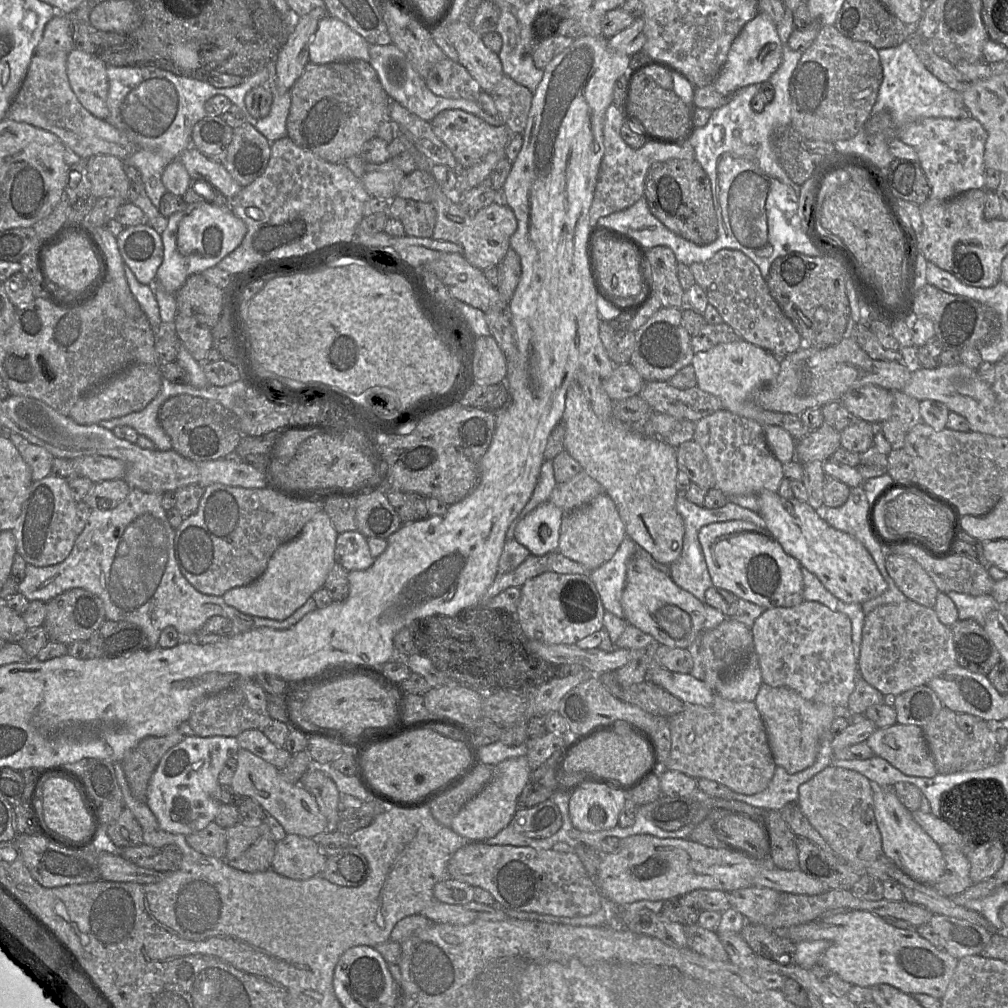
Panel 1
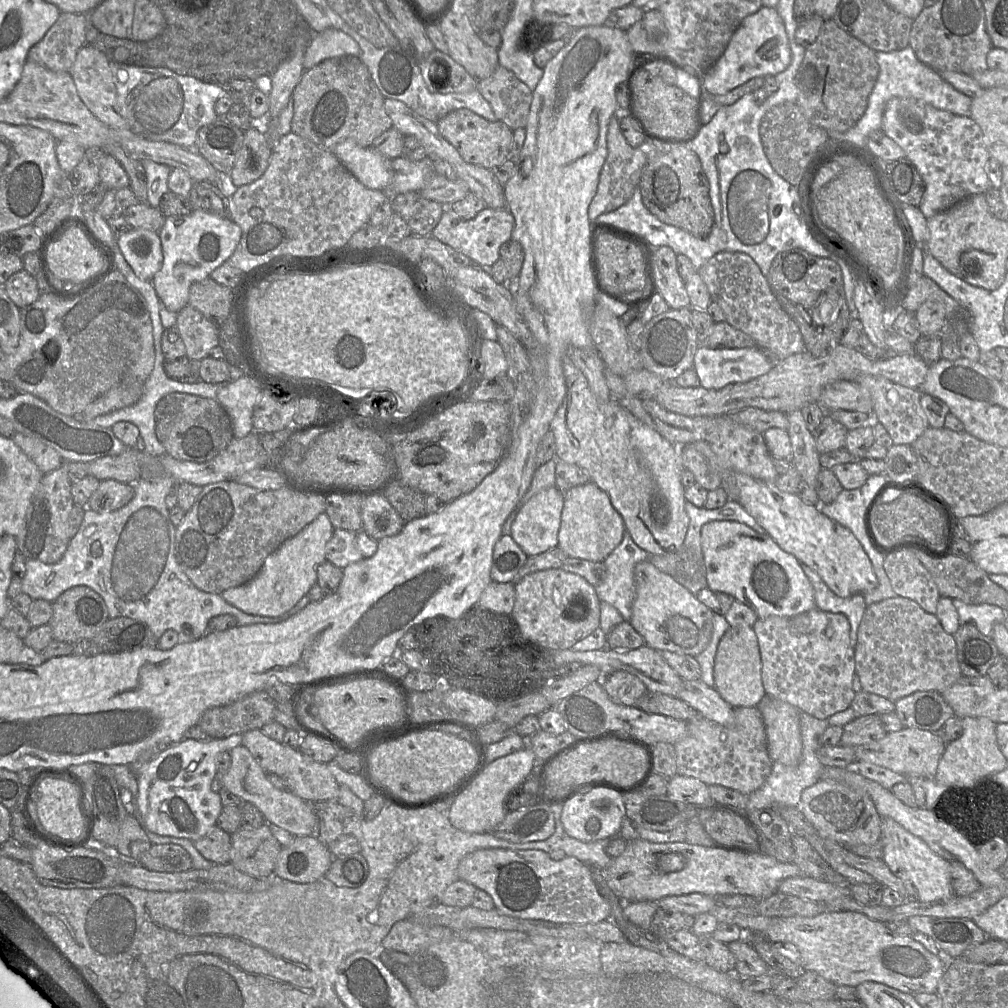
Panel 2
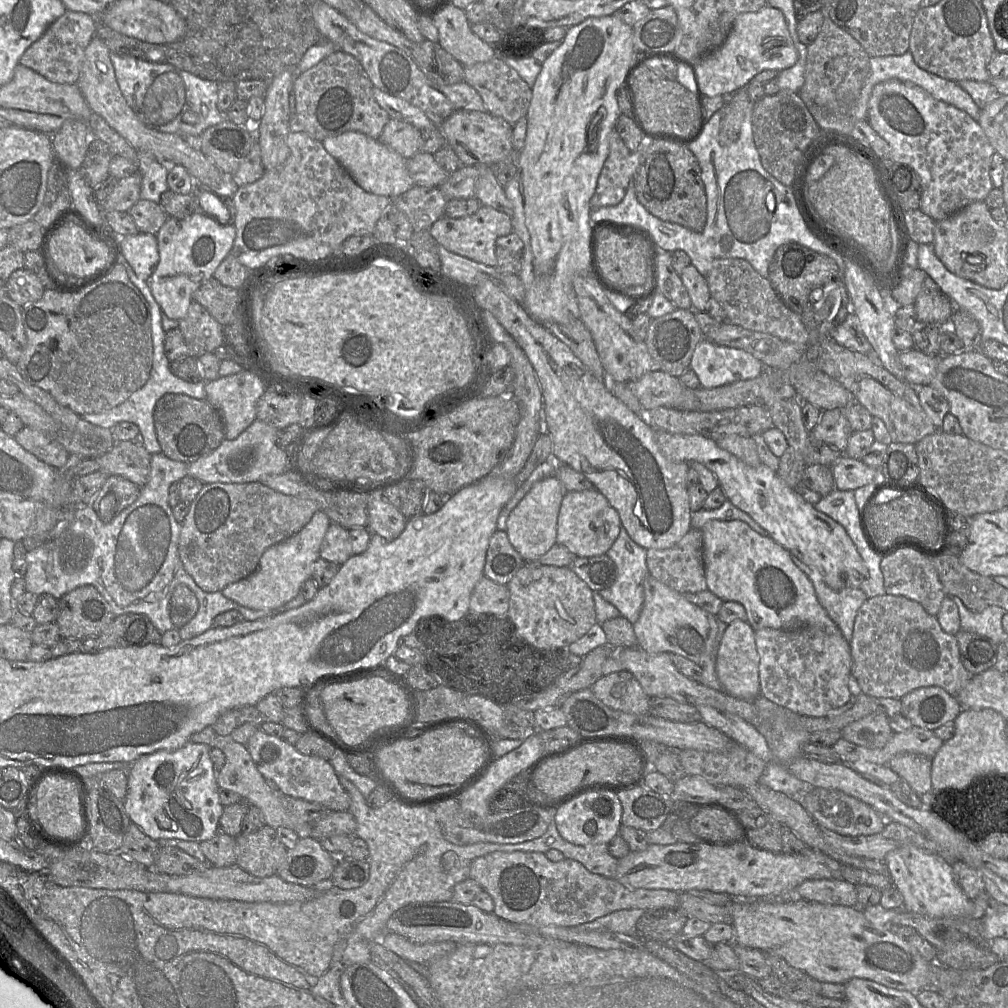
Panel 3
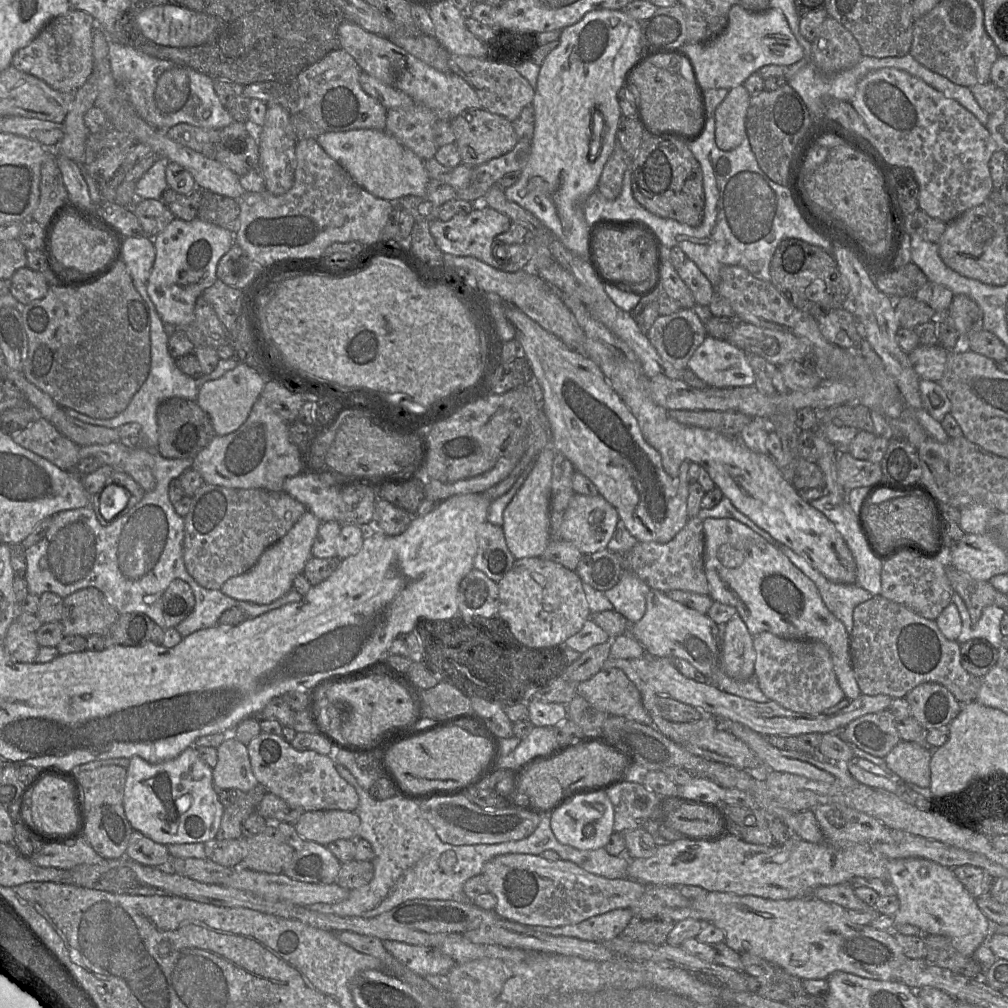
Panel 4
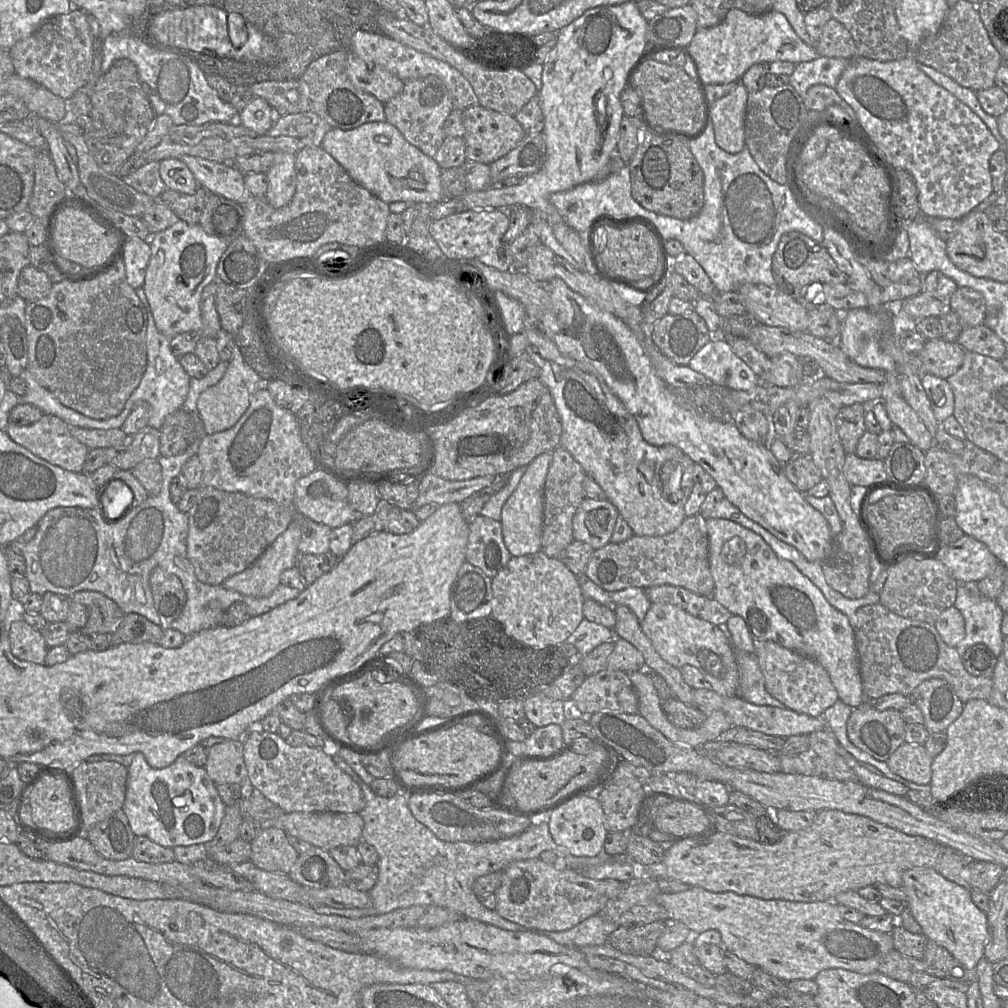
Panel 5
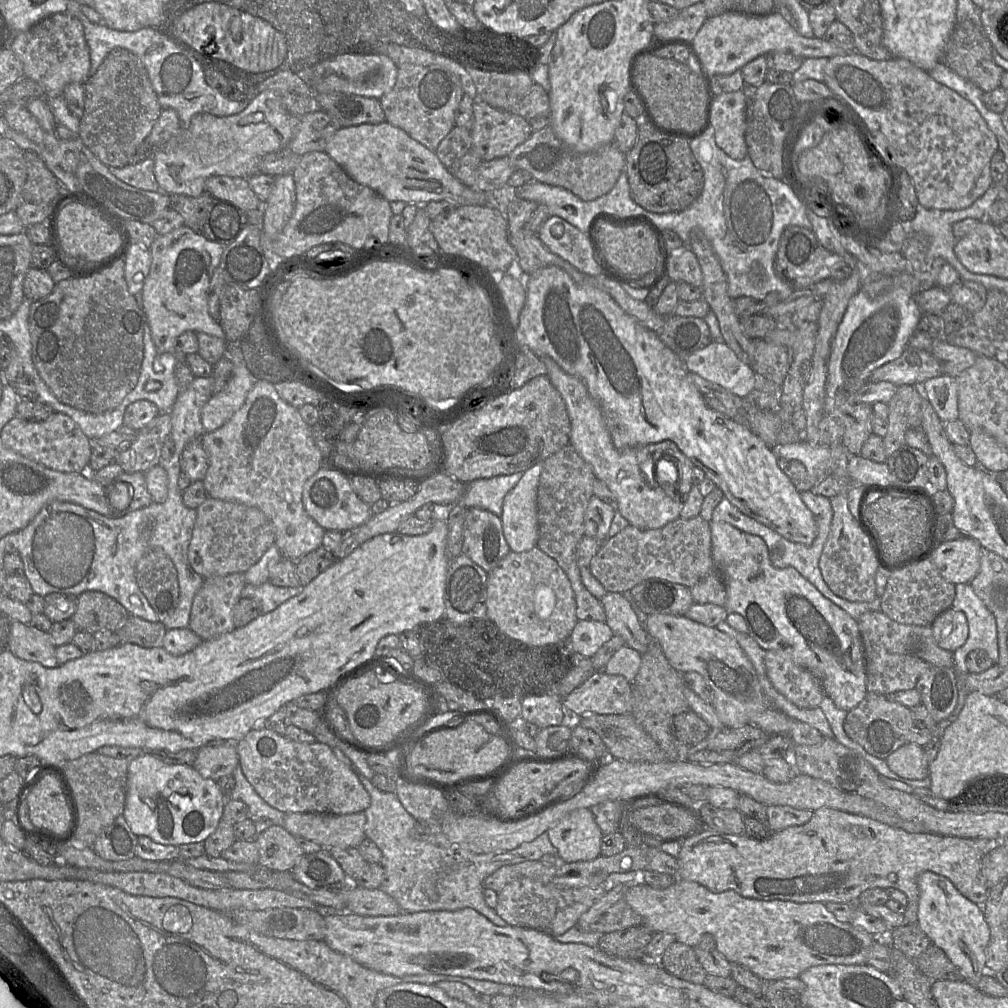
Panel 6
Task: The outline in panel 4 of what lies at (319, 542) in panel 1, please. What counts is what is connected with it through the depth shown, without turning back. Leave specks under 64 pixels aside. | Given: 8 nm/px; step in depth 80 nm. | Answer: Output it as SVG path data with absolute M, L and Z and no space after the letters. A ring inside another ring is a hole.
M306 511L280 540L262 553L250 570L229 578L220 590L236 600L259 605L270 604L284 596L293 588L294 578L303 573L307 561L313 557L311 549L321 523L313 513Z

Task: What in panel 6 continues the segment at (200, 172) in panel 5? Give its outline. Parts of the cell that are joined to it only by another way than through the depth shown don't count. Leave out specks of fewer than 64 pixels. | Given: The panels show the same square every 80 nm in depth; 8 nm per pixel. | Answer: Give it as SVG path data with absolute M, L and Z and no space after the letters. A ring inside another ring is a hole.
M210 176L205 181L205 191L214 198L227 201L244 211L261 209L263 205L251 189L248 179L242 177Z

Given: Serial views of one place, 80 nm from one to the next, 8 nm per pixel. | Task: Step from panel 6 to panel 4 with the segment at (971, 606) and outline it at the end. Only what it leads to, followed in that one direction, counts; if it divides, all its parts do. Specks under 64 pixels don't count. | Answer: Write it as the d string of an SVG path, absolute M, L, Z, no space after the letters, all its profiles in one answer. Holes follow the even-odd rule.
M954 593L952 602L957 606L962 620L962 630L957 639L959 644L975 638L982 638L996 649L1000 647L1003 637L1000 631L1000 623L1006 613L1002 608L995 605L986 606L978 621L973 624L968 609L959 594Z

